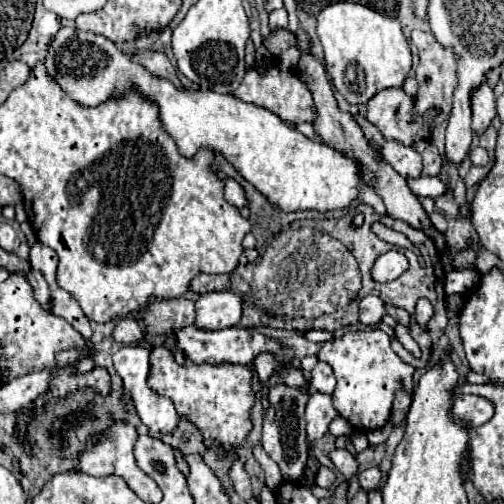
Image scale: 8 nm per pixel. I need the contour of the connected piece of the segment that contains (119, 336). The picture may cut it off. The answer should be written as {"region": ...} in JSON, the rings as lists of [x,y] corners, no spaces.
{"region":[[[124,317],[124,319],[120,319],[118,325],[114,327],[112,337],[114,337],[116,343],[124,343],[124,345],[128,345],[128,343],[138,343],[138,341],[142,341],[142,329],[138,327],[138,323],[136,323],[134,319]]]}

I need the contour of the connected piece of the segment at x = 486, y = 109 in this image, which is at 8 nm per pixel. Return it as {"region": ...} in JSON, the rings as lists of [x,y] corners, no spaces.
{"region":[[[480,83],[470,95],[472,107],[472,129],[480,135],[496,117],[496,97],[488,83]]]}

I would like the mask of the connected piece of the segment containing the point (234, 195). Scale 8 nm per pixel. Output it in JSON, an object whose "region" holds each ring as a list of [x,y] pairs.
{"region":[[[226,179],[226,193],[224,193],[224,197],[226,197],[228,203],[232,203],[238,209],[248,205],[248,199],[246,199],[246,193],[244,193],[242,185],[238,181],[234,181],[234,179]]]}

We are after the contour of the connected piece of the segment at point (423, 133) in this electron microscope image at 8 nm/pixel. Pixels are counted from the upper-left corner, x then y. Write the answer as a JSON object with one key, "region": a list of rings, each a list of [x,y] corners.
{"region":[[[384,89],[368,101],[368,119],[386,135],[406,147],[414,147],[418,153],[432,143],[432,129],[424,125],[424,119],[414,111],[414,97],[402,89]]]}

